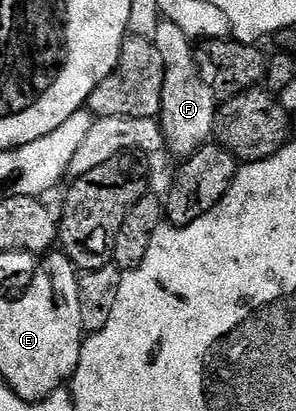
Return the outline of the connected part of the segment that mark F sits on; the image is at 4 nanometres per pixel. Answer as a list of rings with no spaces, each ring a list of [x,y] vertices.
[[[164,20],[164,30],[154,30],[154,47],[156,55],[164,66],[164,83],[162,84],[162,98],[160,100],[160,123],[167,139],[167,153],[172,153],[176,160],[185,160],[191,157],[199,148],[213,137],[216,129],[216,111],[218,109],[218,98],[211,94],[209,87],[200,79],[200,70],[196,66],[194,57],[194,46],[187,34],[176,34],[172,30],[175,23]]]

